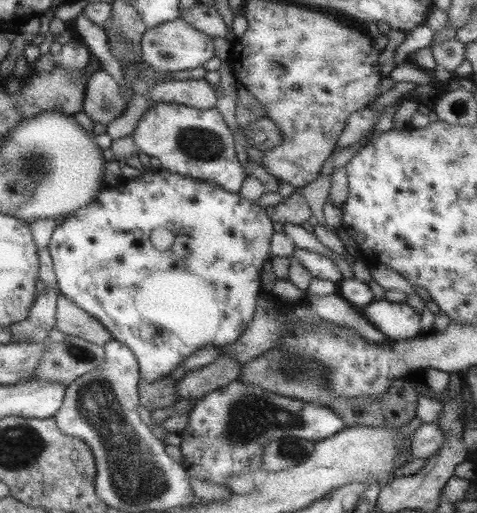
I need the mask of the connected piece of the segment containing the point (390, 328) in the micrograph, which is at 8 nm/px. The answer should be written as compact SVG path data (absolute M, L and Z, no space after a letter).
M382 298L365 305L361 311L388 339L406 340L421 332L421 315L407 302L395 303Z

